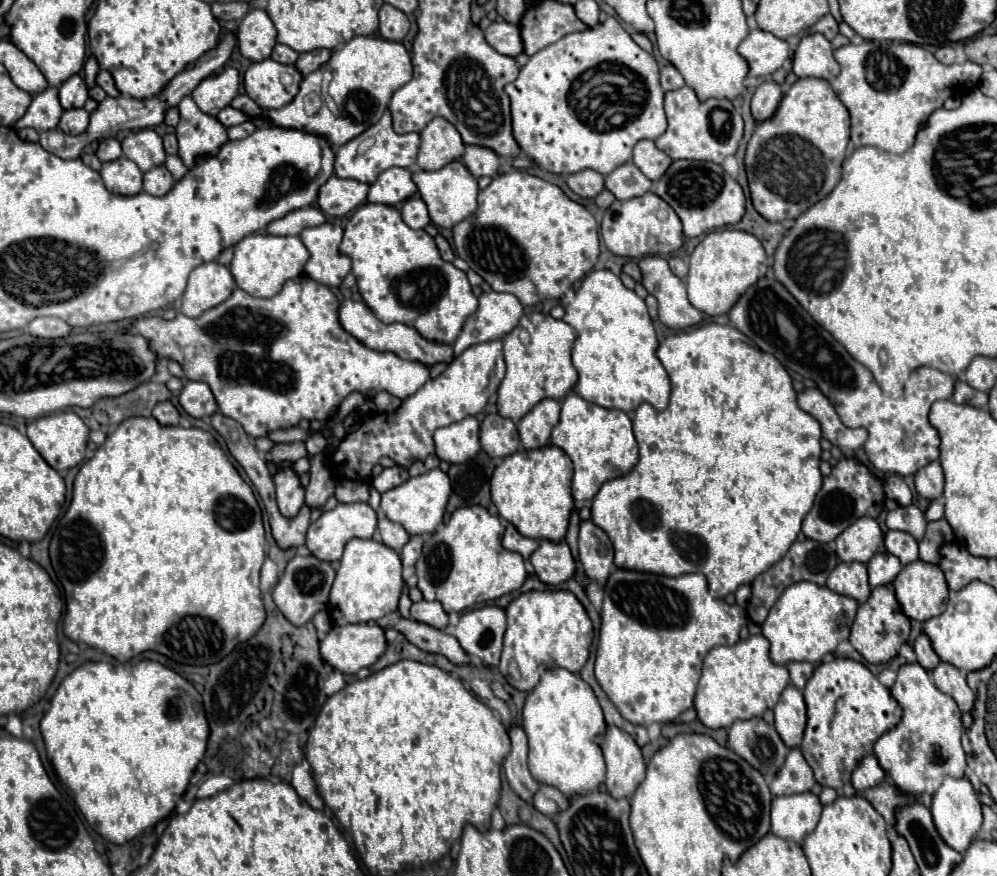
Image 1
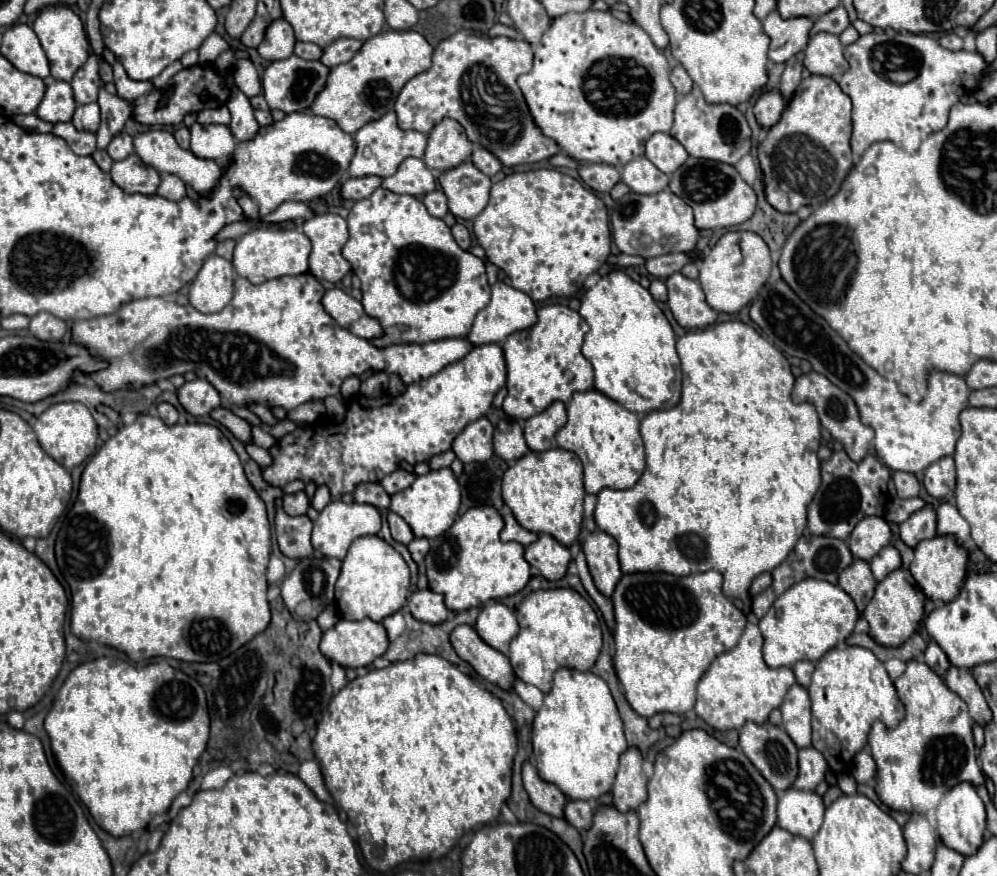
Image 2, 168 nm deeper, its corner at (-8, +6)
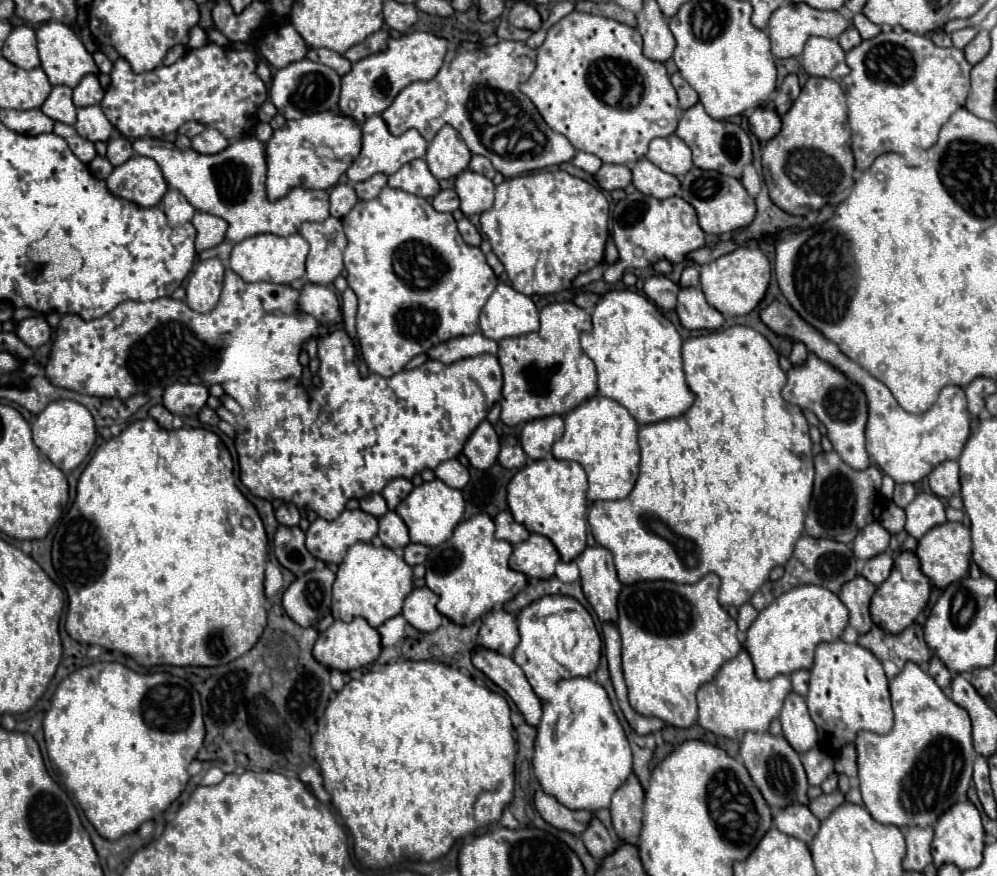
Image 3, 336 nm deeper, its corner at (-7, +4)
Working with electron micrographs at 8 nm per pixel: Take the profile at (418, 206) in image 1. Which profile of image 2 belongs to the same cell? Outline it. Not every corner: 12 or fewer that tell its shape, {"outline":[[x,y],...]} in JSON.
{"outline":[[442,190],[426,194],[422,202],[436,218],[448,212],[448,198]]}

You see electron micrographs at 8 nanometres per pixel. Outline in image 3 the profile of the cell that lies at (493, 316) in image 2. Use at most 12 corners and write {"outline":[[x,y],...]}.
{"outline":[[499,282],[479,316],[495,342],[535,332],[533,300]]}

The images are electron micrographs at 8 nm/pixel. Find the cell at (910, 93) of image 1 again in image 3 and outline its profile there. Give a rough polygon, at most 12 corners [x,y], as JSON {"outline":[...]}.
{"outline":[[907,30],[847,52],[861,172],[911,166],[965,104],[963,50]]}

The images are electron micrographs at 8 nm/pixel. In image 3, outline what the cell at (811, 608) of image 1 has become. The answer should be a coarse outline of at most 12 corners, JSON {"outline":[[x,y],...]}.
{"outline":[[821,586],[763,608],[747,630],[755,674],[809,670],[849,610]]}

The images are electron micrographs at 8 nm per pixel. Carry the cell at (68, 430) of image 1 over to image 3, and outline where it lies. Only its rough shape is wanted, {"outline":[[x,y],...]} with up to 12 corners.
{"outline":[[75,400],[51,402],[33,422],[35,446],[67,475],[95,444]]}

